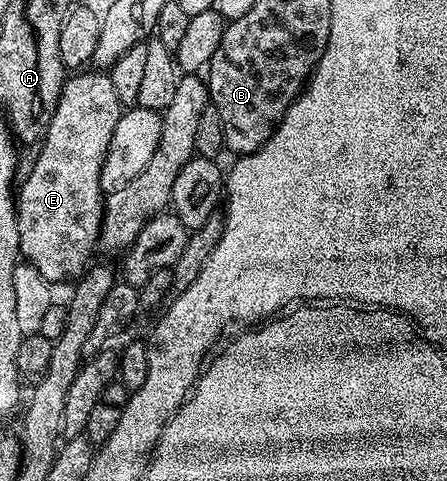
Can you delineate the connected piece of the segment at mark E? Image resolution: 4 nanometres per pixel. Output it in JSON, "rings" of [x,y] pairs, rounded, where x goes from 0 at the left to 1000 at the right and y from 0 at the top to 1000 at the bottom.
{"rings":[[[179,146],[154,156],[130,204],[130,220],[98,272],[85,337],[78,339],[67,370],[43,385],[36,451],[47,534],[74,549],[85,570],[94,570],[94,578],[103,578],[119,595],[132,595],[141,582],[159,584],[177,576],[199,555],[197,538],[204,536],[206,522],[217,522],[237,405],[224,385],[228,337],[242,318],[246,287],[255,287],[255,262],[264,262],[271,231],[273,218],[264,195],[255,195],[248,156],[224,146]]]}

